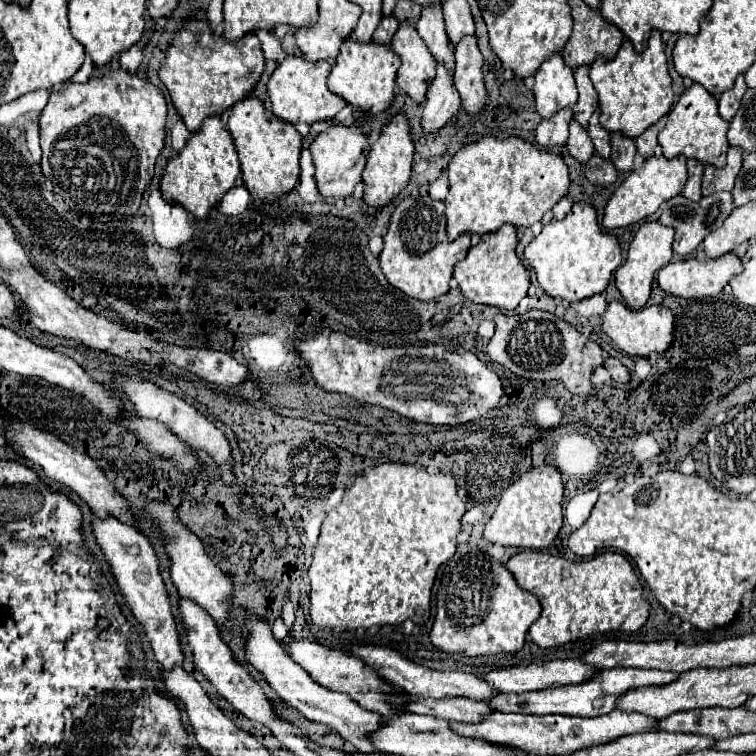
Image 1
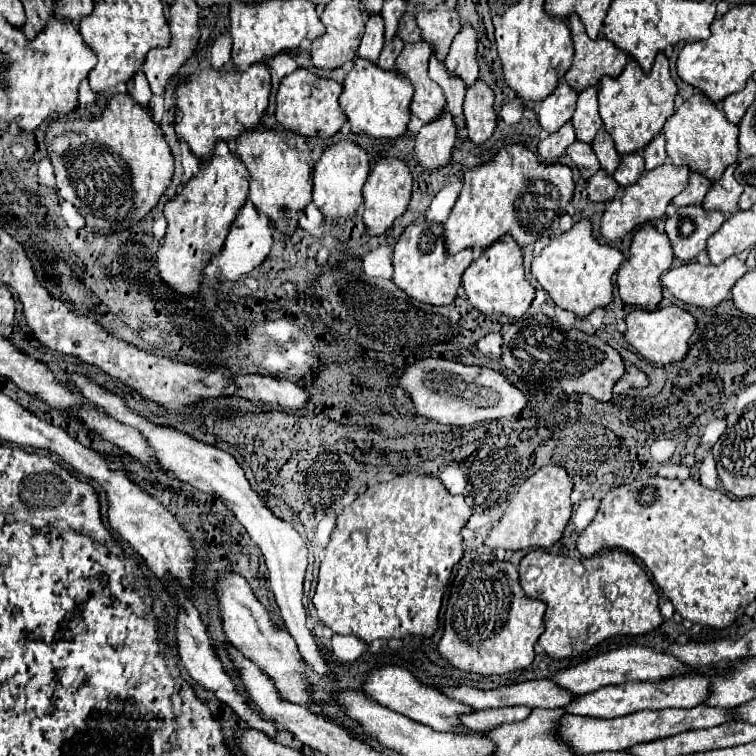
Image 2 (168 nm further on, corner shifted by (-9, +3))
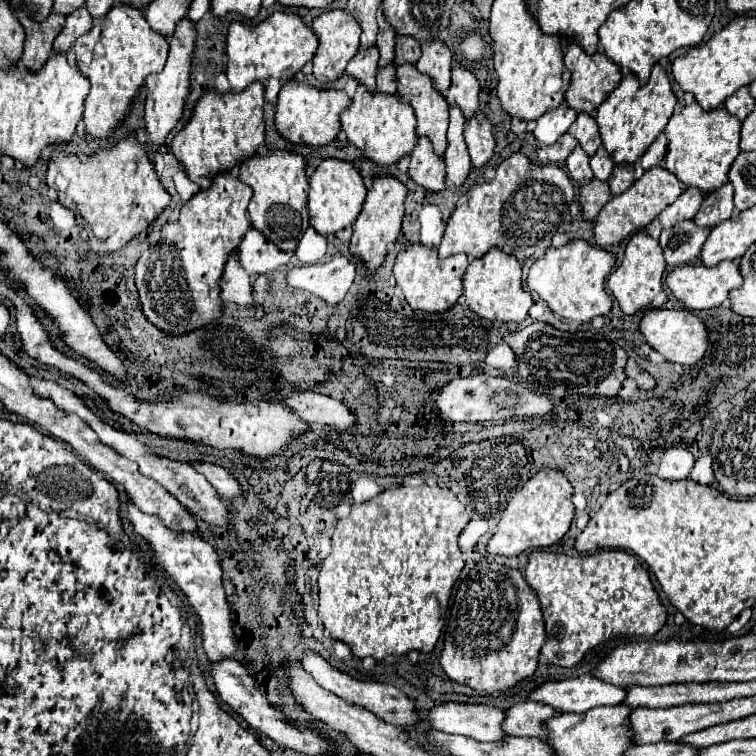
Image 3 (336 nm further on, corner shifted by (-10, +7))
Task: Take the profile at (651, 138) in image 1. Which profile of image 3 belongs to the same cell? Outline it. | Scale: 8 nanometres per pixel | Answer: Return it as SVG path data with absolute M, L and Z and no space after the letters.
M660 134L660 136L650 144L650 148L646 150L646 154L640 158L640 164L642 164L644 170L654 168L654 166L660 166L660 164L662 164L664 156L666 156L666 136Z

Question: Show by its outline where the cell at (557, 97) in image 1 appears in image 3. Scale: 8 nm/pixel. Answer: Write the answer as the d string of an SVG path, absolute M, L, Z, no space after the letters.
M564 102L558 108L552 108L550 112L546 112L546 116L540 116L536 122L536 130L534 136L540 144L554 144L562 134L568 132L568 128L572 126L572 122L576 120L576 112L570 110L570 106L566 106Z

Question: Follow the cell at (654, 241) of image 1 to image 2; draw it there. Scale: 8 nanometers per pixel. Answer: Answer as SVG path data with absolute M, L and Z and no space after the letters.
M651 224L639 228L637 234L633 236L633 242L629 248L629 258L617 272L617 290L619 290L621 300L629 306L655 310L663 298L659 276L663 272L667 272L671 268L671 264L673 264L673 248L669 248L669 240L665 240L663 232L659 232Z

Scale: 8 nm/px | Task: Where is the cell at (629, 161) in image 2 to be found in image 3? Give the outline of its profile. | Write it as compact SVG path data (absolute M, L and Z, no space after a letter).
M618 164L618 166L614 166L614 172L610 174L608 184L610 184L610 190L612 190L614 196L626 192L634 184L632 166L630 164Z

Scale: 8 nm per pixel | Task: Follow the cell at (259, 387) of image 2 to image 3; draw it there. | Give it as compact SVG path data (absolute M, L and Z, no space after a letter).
M294 390L284 398L284 404L288 404L292 412L298 412L302 420L328 424L336 430L346 430L356 422L354 414L342 402L312 390Z

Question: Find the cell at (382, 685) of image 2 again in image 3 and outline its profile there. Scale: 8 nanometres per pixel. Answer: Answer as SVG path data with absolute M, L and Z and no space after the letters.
M442 702L428 710L430 726L446 734L462 734L478 742L494 742L506 734L500 728L504 712L488 704Z

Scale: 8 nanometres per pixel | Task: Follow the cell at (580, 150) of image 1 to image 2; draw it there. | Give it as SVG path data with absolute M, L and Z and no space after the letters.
M573 142L573 146L567 148L567 154L573 160L573 164L579 168L579 174L585 180L591 178L599 170L599 164L597 164L597 158L593 156L593 148L591 146L581 144L581 142Z

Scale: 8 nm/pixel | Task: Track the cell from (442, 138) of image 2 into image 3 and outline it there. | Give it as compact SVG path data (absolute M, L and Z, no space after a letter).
M418 136L416 140L408 174L416 184L420 184L426 190L438 192L444 188L446 162L432 150L432 144L430 140L426 140L426 136Z

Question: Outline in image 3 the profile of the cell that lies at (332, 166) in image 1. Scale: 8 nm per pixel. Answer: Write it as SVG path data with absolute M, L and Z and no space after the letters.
M326 158L320 162L320 166L314 170L310 176L310 224L314 230L318 230L324 236L336 234L338 230L346 228L356 220L356 216L362 210L362 202L366 196L366 186L362 180L360 170L348 162L348 160L338 160L338 158Z

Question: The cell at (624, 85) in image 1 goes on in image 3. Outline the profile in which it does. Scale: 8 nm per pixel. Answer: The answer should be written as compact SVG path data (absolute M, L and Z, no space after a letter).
M660 64L652 68L652 76L644 86L638 82L638 78L632 72L628 72L622 78L620 86L614 92L610 92L610 96L596 108L596 122L600 126L602 144L608 150L608 154L614 158L614 162L634 164L654 142L654 138L664 130L668 118L674 112L674 106L676 106L676 96L672 92L668 74Z

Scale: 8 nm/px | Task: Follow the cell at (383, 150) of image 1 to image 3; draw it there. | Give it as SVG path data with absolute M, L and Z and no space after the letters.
M380 174L380 176L374 176L374 180L372 180L372 188L368 190L366 200L364 200L364 208L354 222L354 232L352 232L352 240L350 240L350 252L354 256L362 258L370 272L376 270L384 262L386 246L390 242L394 242L400 234L406 194L408 194L406 186L396 176Z

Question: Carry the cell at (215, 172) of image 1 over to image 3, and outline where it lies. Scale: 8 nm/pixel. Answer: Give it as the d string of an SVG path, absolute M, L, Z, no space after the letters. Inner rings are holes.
M232 172L214 176L210 188L194 194L178 212L178 220L166 224L164 238L152 252L142 254L136 264L136 286L146 318L170 334L186 334L198 326L214 322L222 314L220 276L224 262L238 248L250 228L246 208L252 188ZM166 250L178 254L162 254Z

